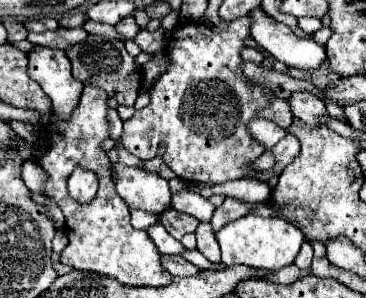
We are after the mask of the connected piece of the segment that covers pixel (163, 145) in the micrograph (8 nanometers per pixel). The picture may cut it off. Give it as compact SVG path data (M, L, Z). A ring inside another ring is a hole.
M251 17L235 19L229 23L227 31L217 31L207 27L205 23L179 23L179 27L173 31L167 53L169 53L169 67L167 71L155 81L151 87L151 103L145 109L139 109L133 113L129 121L123 123L123 135L121 145L141 161L161 157L163 163L183 181L197 181L197 183L227 183L233 179L245 179L255 177L269 181L273 175L279 175L299 153L299 141L295 135L289 133L293 115L287 107L285 99L277 99L269 89L253 85L243 73L241 73L241 49L247 47L245 39L249 37ZM251 119L269 119L277 123L281 129L285 129L285 137L271 147L271 153L275 157L275 165L267 171L253 171L249 165L265 153L265 147L257 143L247 125Z

